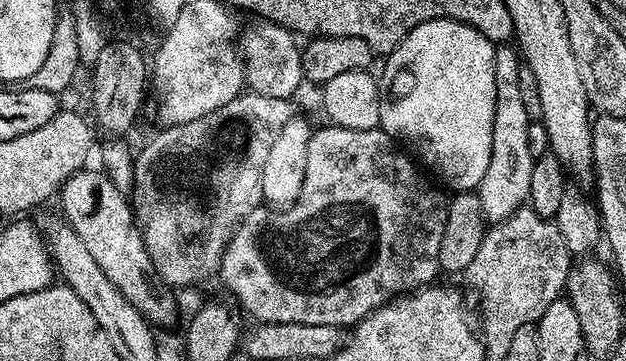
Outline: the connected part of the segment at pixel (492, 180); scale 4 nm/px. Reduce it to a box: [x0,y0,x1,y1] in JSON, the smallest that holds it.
[477,47,535,224]

